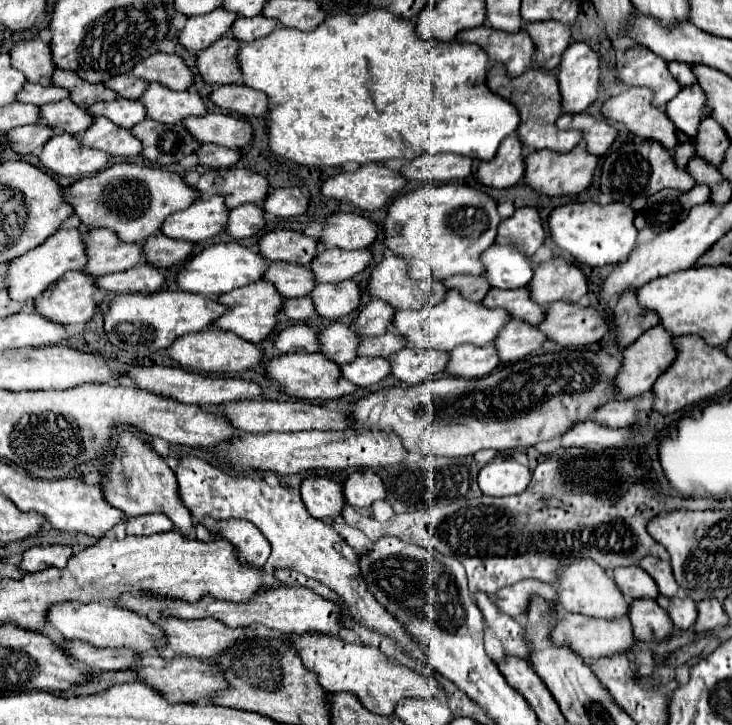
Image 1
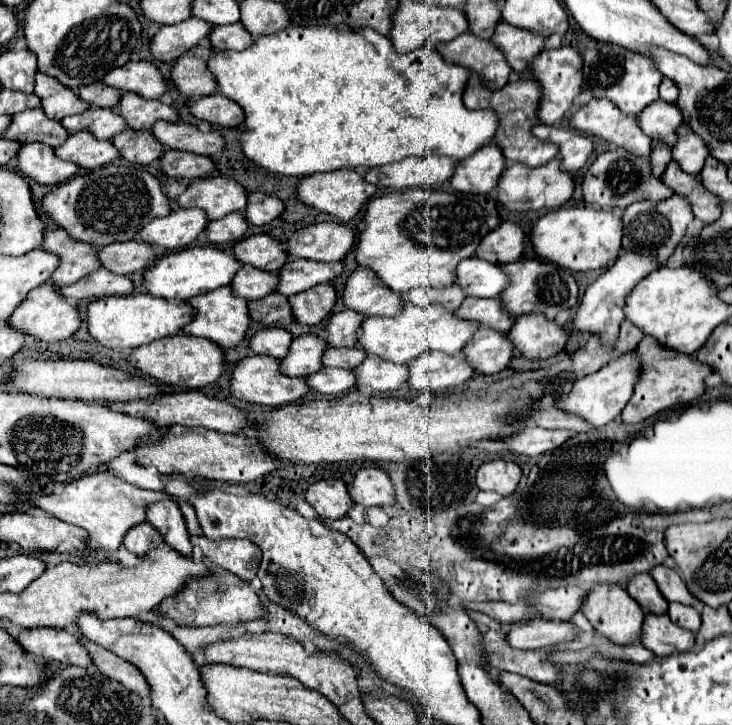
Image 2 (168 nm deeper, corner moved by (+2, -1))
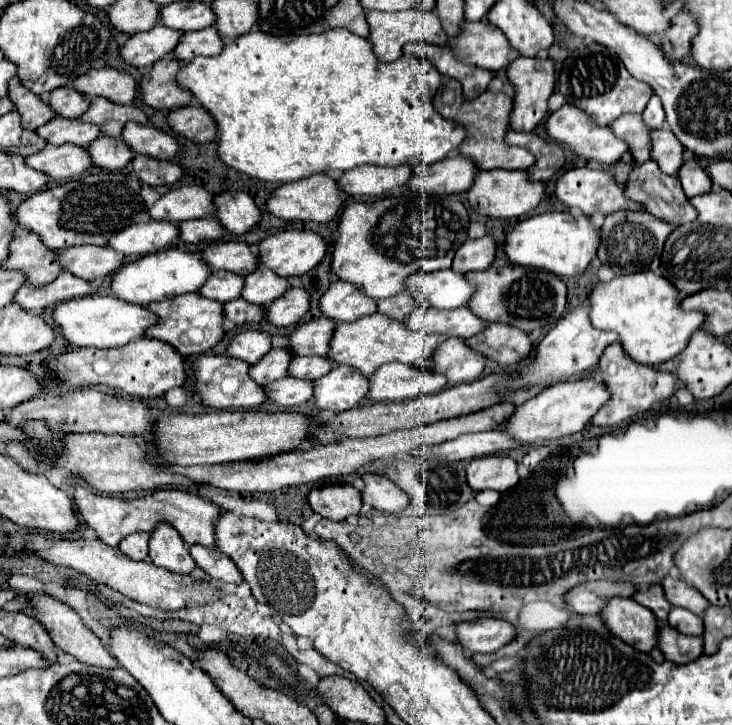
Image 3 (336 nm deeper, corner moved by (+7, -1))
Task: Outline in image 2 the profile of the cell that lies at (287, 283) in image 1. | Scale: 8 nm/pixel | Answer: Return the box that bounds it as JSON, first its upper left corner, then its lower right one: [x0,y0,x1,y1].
[232,265,278,301]

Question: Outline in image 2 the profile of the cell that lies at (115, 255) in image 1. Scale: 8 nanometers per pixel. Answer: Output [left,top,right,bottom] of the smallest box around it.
[42,229,102,287]

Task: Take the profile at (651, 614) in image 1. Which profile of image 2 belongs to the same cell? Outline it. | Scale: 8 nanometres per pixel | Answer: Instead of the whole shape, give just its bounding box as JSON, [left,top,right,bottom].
[640,613,694,657]

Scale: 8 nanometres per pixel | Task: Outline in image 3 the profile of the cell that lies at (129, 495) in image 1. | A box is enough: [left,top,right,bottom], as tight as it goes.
[149,523,195,575]

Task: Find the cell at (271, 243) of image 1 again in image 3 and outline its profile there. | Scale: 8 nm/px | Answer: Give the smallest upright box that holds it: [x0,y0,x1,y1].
[203,241,257,275]

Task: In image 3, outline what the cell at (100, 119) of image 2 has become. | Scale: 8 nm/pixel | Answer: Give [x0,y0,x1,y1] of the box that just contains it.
[35,119,99,147]

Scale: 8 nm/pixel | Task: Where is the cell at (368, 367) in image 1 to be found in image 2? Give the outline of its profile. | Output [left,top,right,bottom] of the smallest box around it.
[306,367,356,393]

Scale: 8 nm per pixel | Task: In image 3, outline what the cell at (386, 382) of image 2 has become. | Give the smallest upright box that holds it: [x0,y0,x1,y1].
[313,367,367,411]

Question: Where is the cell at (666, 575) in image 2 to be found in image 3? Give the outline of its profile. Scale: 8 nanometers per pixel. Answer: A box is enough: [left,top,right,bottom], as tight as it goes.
[663,577,709,615]

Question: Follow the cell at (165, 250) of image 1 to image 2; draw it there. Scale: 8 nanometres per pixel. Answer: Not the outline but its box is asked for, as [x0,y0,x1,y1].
[100,239,156,275]

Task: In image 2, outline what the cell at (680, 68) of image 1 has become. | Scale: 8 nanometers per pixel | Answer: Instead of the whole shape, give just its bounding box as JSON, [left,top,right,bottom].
[660,79,678,101]

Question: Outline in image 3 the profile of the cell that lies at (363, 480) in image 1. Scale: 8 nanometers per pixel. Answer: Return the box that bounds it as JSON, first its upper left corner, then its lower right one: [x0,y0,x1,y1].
[361,475,409,513]

